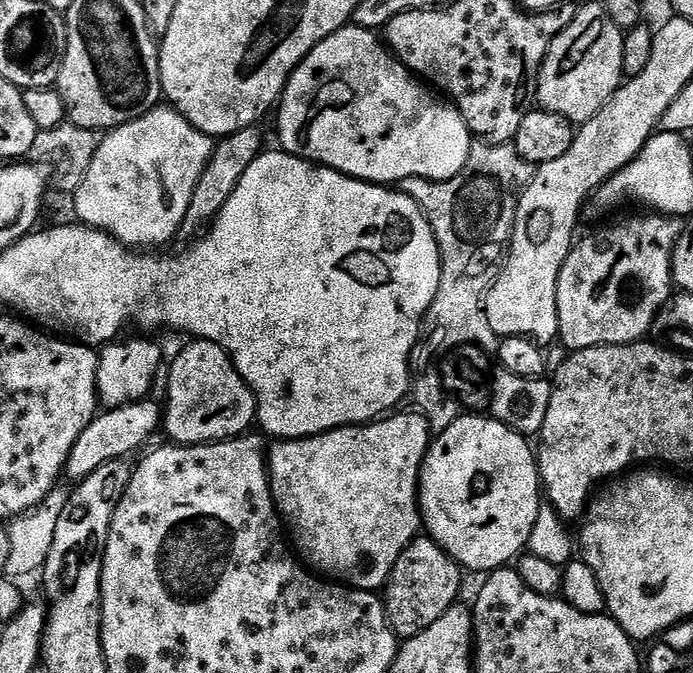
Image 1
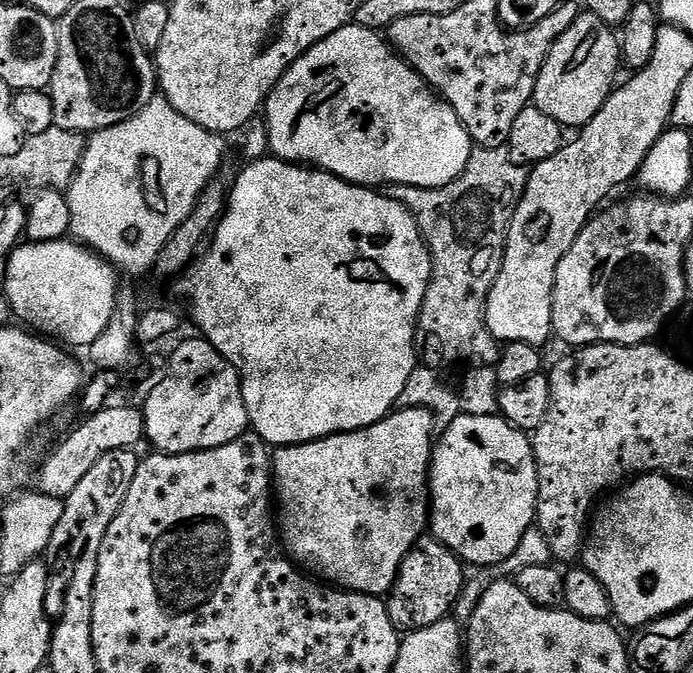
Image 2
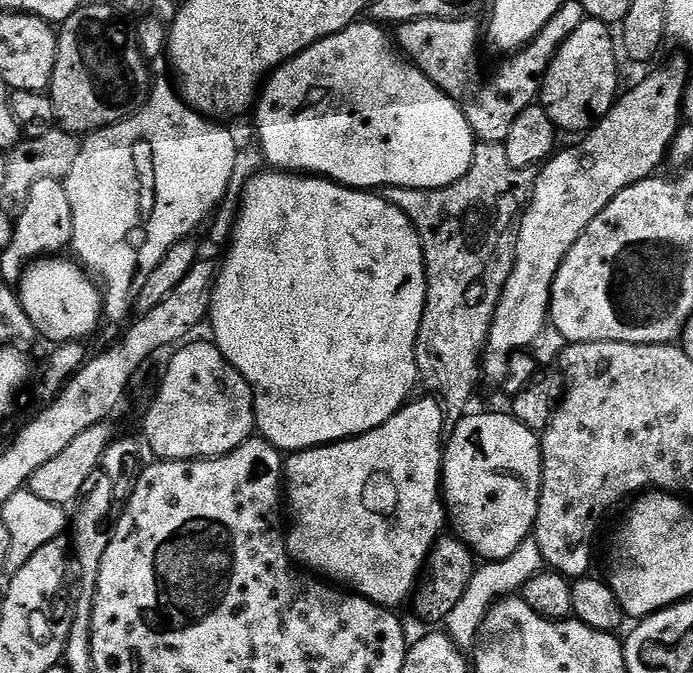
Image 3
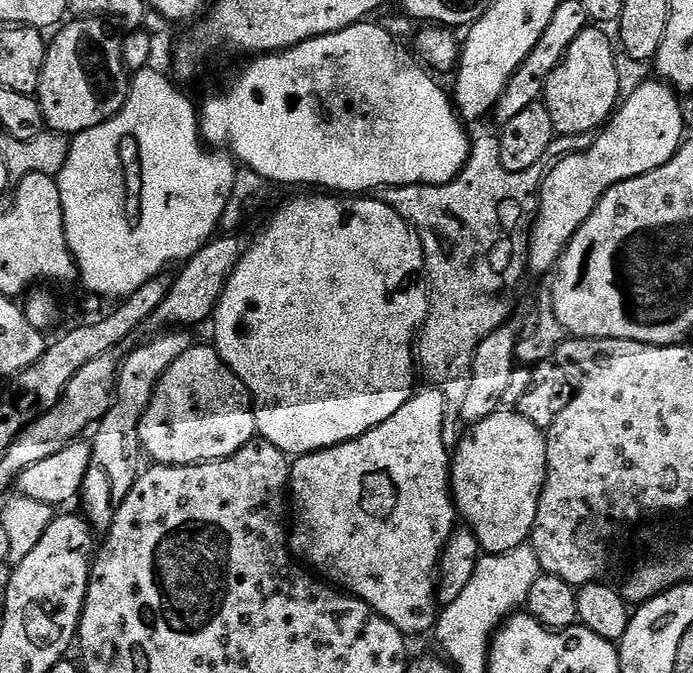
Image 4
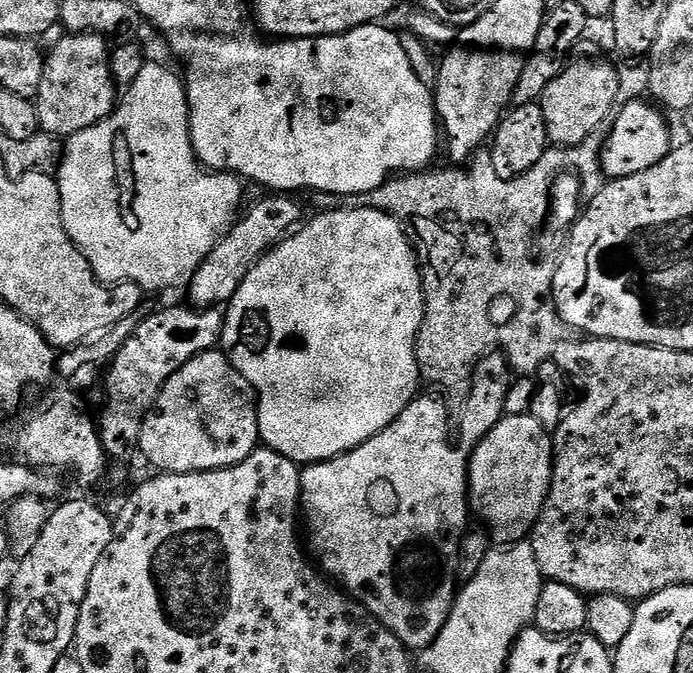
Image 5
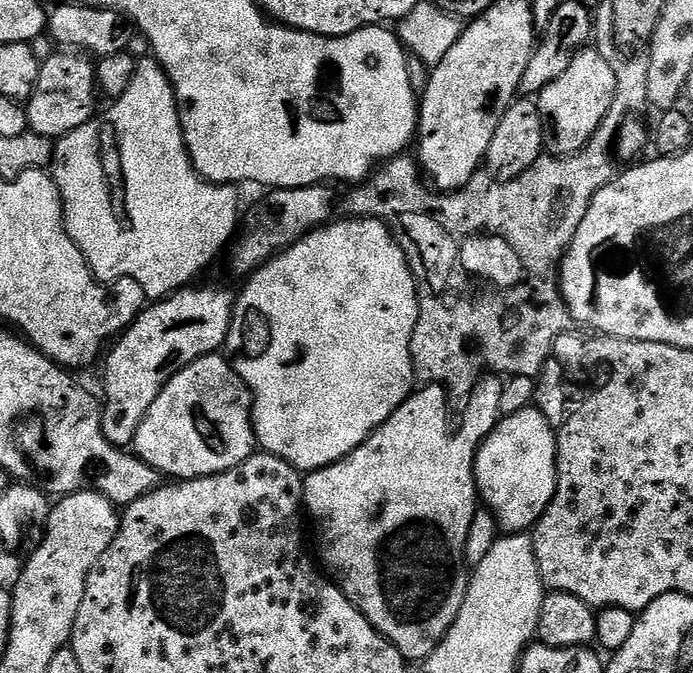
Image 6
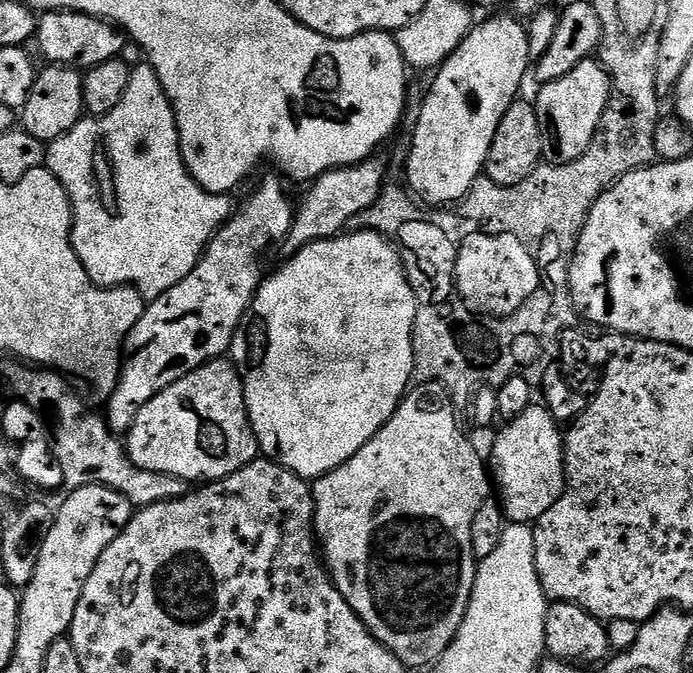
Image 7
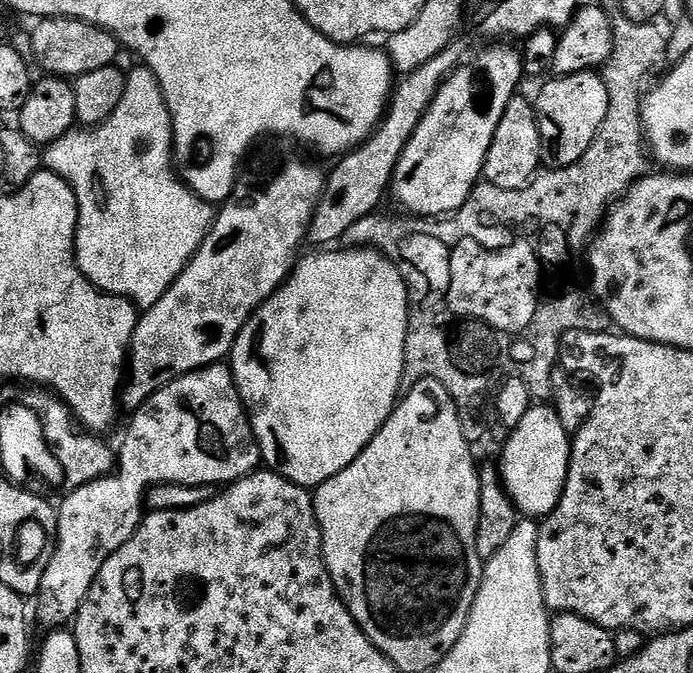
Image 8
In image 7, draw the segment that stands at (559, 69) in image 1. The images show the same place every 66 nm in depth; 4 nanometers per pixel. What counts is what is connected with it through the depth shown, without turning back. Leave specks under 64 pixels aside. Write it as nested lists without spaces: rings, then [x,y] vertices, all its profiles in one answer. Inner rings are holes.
[[[595,59],[583,60],[574,66],[574,70],[570,70],[570,74],[566,74],[566,78],[545,84],[539,91],[534,96],[534,103],[544,139],[543,159],[550,164],[569,164],[582,158],[602,122],[602,114],[613,94],[612,78],[604,65]]]

